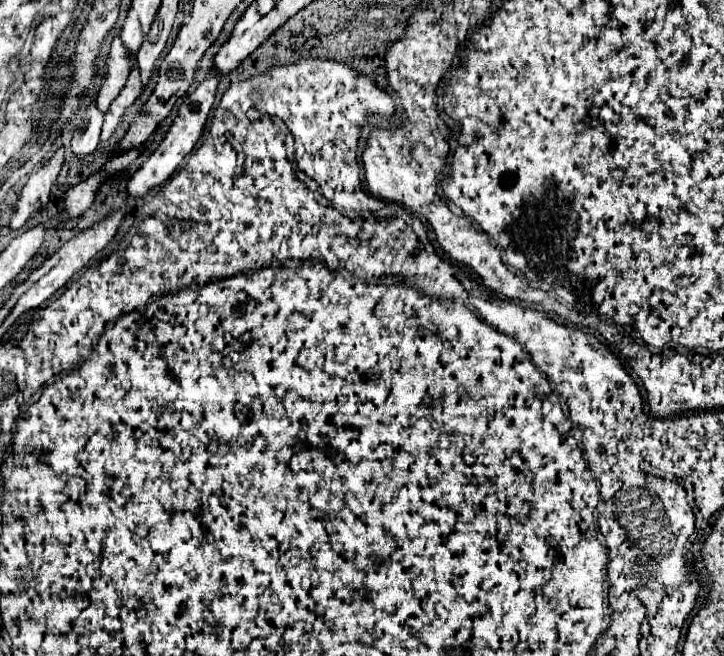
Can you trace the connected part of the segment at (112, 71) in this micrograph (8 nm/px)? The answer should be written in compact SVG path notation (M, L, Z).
M121 35L113 37L107 59L105 59L105 67L101 73L101 83L97 89L97 107L103 113L109 109L111 101L119 95L121 87L125 85L125 79L131 69L129 59L131 59L131 55L129 55L129 49L125 47L125 43L121 41Z

